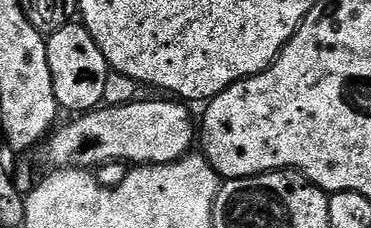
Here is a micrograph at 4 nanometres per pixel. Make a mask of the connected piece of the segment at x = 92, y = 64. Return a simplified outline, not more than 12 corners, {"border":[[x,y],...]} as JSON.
{"border":[[83,24],[47,35],[61,111],[105,101],[110,67]]}

